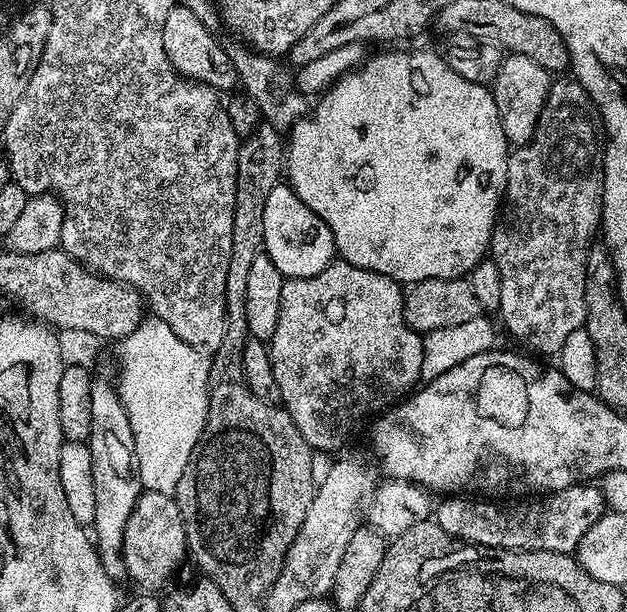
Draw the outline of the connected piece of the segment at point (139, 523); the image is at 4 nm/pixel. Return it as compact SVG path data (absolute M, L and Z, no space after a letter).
M143 490L125 524L123 537L123 569L126 577L143 586L159 586L175 574L175 569L188 557L187 533L174 497L161 492Z

